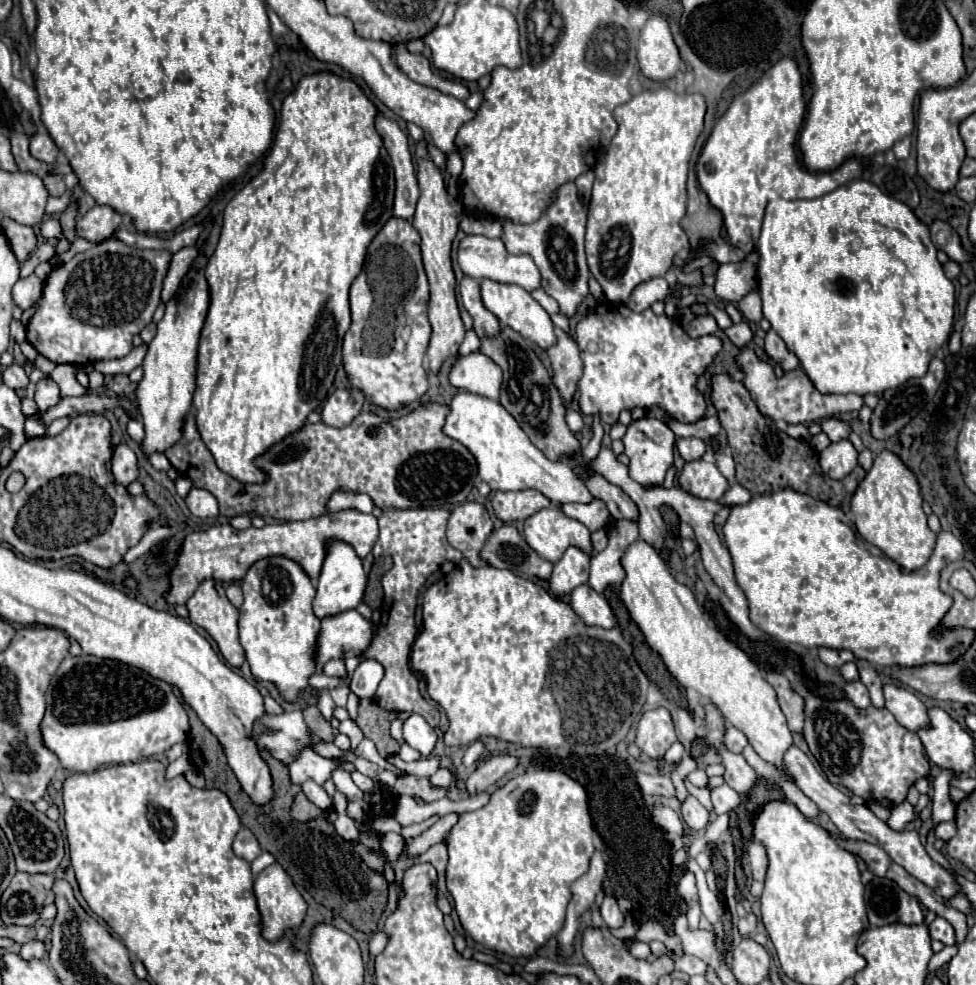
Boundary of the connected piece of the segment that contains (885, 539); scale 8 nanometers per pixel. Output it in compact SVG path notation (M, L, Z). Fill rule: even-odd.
M885 450L877 454L873 468L859 484L851 500L851 512L855 514L857 532L869 544L883 550L901 568L917 570L929 560L935 546L935 532L929 530L921 504L923 498L913 472L893 452Z

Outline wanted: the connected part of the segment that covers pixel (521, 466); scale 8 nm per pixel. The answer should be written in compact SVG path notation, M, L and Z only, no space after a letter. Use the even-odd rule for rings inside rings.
M461 392L453 396L451 402L451 414L447 416L443 432L467 446L471 454L475 454L479 462L479 478L485 480L491 490L537 490L549 502L559 508L567 502L579 502L589 504L593 500L591 492L585 488L583 480L561 460L549 460L545 454L531 444L527 434L519 428L515 418L499 406L497 400L483 398L479 394Z

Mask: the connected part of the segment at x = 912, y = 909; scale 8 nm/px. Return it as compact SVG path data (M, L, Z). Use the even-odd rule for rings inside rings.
M873 878L865 886L865 902L871 926L887 926L897 922L913 926L923 922L919 900L887 878Z

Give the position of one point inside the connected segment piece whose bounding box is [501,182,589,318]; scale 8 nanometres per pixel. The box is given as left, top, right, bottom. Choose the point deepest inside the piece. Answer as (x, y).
(555, 242)

